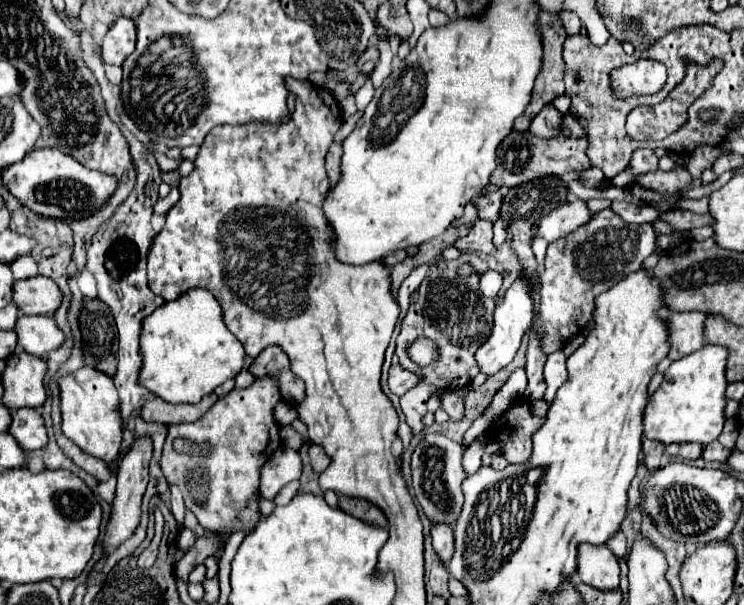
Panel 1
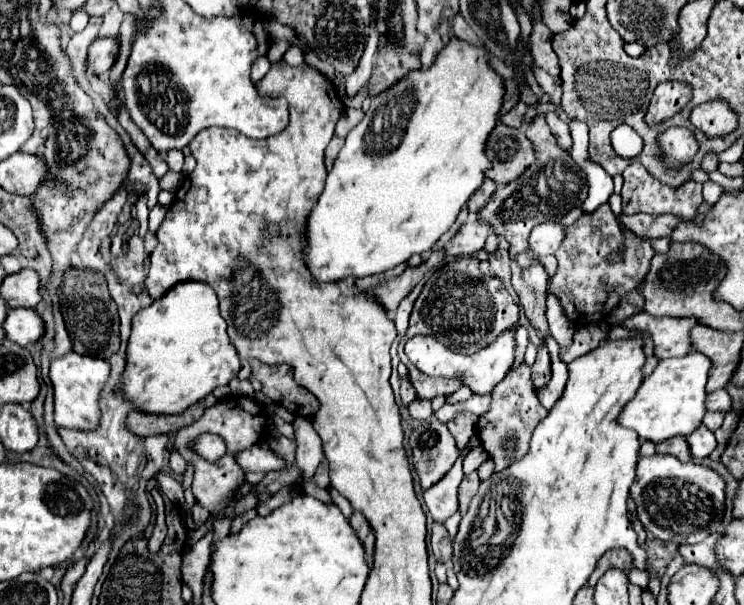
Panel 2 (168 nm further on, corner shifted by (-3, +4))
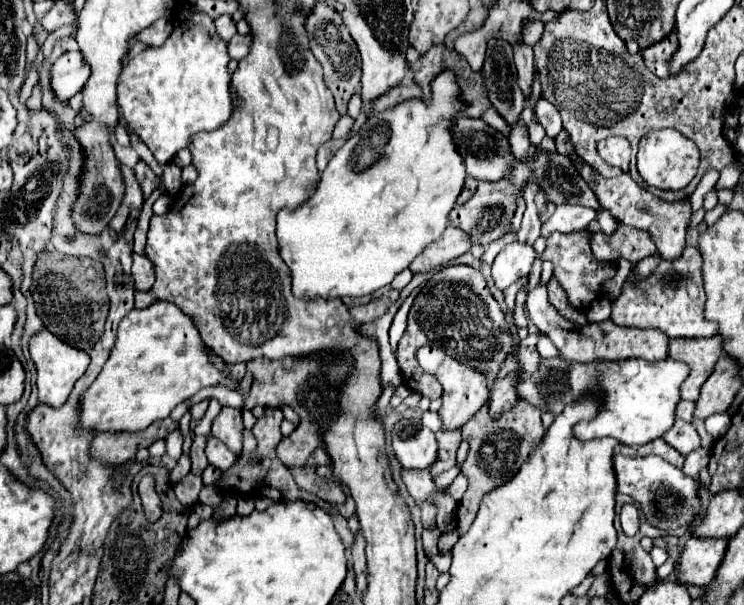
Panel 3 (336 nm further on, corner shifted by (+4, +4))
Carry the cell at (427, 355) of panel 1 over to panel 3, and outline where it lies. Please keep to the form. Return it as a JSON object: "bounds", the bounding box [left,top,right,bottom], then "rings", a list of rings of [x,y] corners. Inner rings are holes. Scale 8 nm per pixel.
{"bounds":[416,346,490,430],"rings":[[[430,346],[418,348],[416,360],[418,360],[420,368],[426,374],[436,376],[444,388],[442,408],[438,410],[444,430],[454,430],[454,428],[464,426],[470,420],[470,416],[476,414],[486,404],[488,394],[490,394],[490,384],[488,384],[488,378],[484,378],[484,374],[480,374],[480,370],[472,370],[472,366],[464,366],[462,362],[456,362],[456,358],[444,354],[438,348],[430,348]]]}

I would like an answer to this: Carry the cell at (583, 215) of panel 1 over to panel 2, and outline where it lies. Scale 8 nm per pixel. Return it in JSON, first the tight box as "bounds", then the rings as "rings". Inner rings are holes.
{"bounds":[515,222,563,268],"rings":[[[559,222],[535,226],[529,236],[529,250],[515,258],[517,266],[529,268],[535,258],[541,258],[545,254],[553,254],[559,248],[561,240],[563,240],[563,228]]]}

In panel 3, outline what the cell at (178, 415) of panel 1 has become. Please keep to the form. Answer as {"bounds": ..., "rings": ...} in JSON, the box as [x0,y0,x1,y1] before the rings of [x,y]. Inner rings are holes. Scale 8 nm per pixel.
{"bounds":[92,418,178,464],"rings":[[[164,418],[140,432],[98,432],[94,436],[92,454],[104,458],[108,464],[120,464],[130,460],[138,450],[148,448],[154,440],[168,436],[172,430],[178,430],[178,422]]]}

